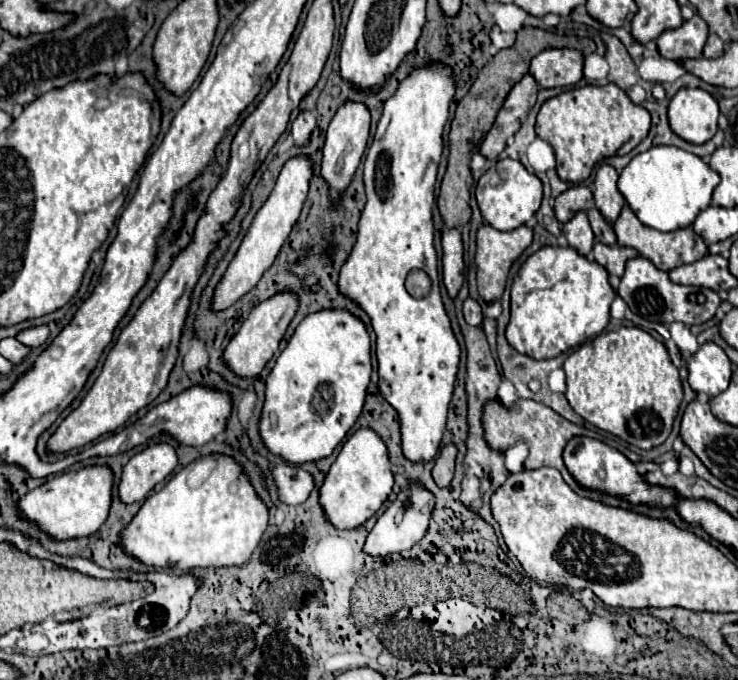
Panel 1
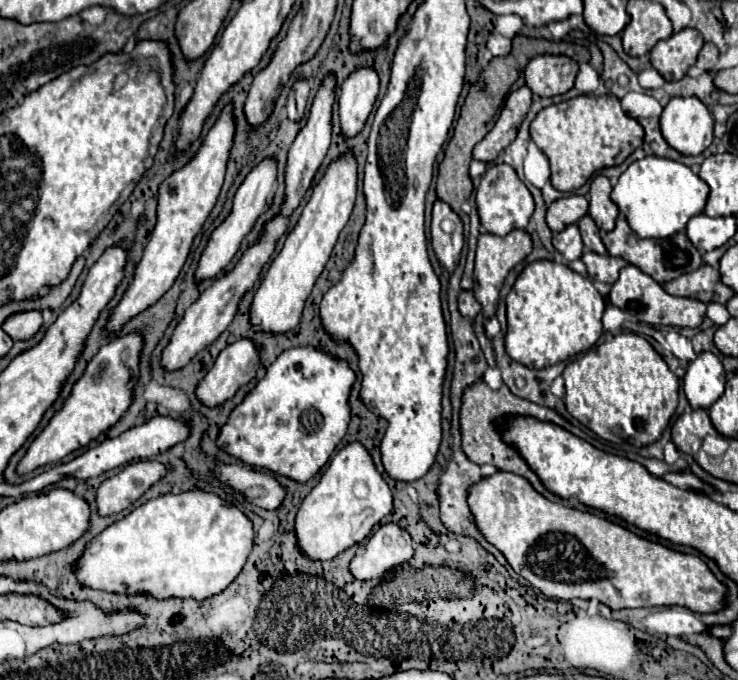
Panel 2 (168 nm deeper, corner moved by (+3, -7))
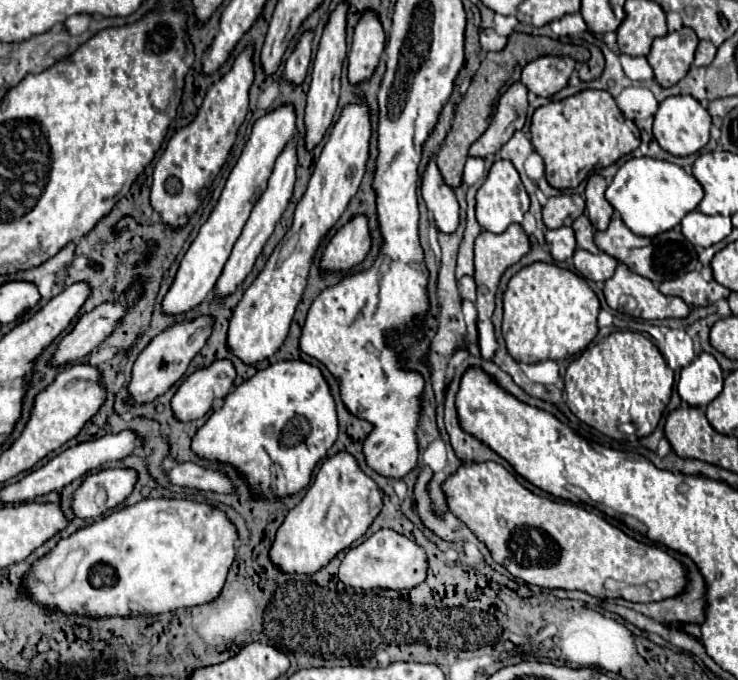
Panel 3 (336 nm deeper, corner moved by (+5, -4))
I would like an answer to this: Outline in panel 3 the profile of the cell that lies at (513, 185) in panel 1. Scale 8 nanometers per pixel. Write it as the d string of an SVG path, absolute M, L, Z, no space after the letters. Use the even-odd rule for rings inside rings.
M498 159L494 161L494 165L488 171L488 177L484 179L482 187L476 193L476 219L478 223L492 233L502 233L508 225L512 223L522 223L524 213L530 207L530 199L528 193L518 177L518 171L514 169L512 161L504 161Z

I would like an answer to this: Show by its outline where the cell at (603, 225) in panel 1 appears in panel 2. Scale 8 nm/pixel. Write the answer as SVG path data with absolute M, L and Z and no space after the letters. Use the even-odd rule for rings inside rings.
M588 214L584 218L580 218L578 228L580 228L580 234L582 234L582 240L584 240L584 246L586 248L590 248L592 252L596 252L600 256L608 254L606 248L604 248L604 244L602 244L602 240L600 240L600 234L598 234L596 224L594 224L594 220Z

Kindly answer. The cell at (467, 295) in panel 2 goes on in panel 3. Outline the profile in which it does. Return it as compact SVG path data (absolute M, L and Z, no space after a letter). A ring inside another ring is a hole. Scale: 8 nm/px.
M462 277L458 281L458 291L460 291L462 299L468 299L468 301L476 303L476 285L474 285L472 277Z

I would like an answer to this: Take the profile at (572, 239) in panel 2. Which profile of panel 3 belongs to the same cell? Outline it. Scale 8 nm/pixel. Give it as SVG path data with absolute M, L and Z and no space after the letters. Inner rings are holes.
M560 227L560 229L554 229L554 231L548 229L546 231L546 243L550 247L550 255L556 261L564 261L576 251L572 227Z

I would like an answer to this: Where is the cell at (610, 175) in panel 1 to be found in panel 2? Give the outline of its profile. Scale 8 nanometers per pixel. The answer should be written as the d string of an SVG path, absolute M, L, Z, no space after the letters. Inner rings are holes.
M598 174L592 184L590 184L590 216L594 218L596 226L604 232L610 232L614 228L616 216L618 216L618 208L616 204L610 200L610 180L602 174Z

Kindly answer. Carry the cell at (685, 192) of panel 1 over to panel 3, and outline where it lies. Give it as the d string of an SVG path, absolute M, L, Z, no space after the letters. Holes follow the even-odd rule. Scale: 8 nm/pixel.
M652 157L626 161L606 189L608 203L620 213L622 221L630 227L630 231L634 235L646 235L646 237L654 237L678 227L682 217L694 211L702 201L702 197L704 189L694 175L686 173L682 167L670 161Z

